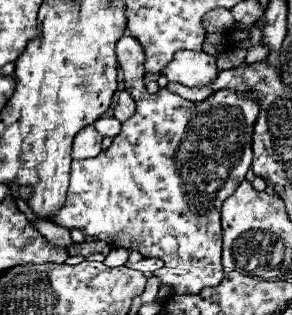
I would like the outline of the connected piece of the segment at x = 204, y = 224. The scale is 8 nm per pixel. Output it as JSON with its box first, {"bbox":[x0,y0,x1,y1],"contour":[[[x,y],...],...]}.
{"bbox":[50,34,260,294],"contour":[[[124,34],[118,40],[116,56],[120,68],[124,70],[126,90],[130,90],[132,98],[138,98],[136,114],[122,122],[120,134],[112,140],[108,150],[102,150],[98,156],[88,160],[72,160],[66,204],[62,206],[60,214],[50,216],[50,220],[56,224],[60,222],[64,228],[78,228],[88,236],[112,246],[138,250],[142,256],[162,258],[164,266],[154,272],[160,284],[168,286],[174,294],[198,294],[206,286],[218,286],[224,278],[220,262],[220,208],[222,202],[244,180],[250,168],[252,132],[260,114],[260,104],[248,92],[240,94],[234,90],[214,92],[214,96],[208,96],[202,102],[184,100],[166,88],[150,94],[142,82],[146,74],[146,58],[140,42]]]}

